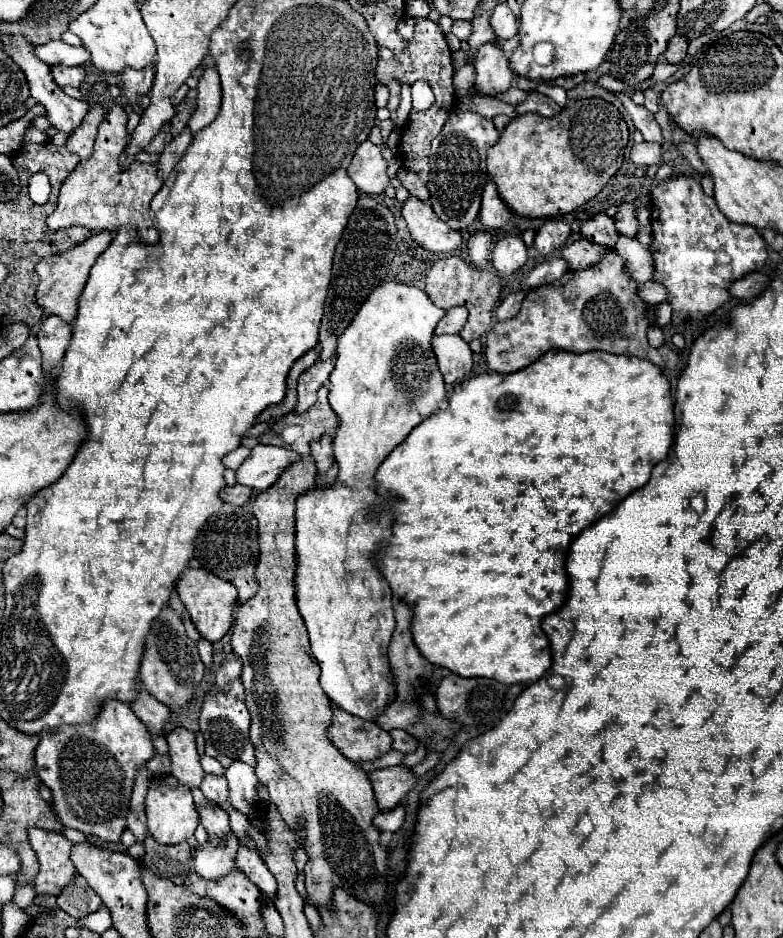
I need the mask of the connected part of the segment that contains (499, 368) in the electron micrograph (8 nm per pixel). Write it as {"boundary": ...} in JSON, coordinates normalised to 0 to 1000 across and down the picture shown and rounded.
{"boundary":[[[777,265],[759,285],[746,289],[725,287],[715,300],[677,308],[667,321],[664,334],[651,342],[633,344],[621,357],[621,387],[628,396],[646,400],[674,391],[692,376],[713,370],[728,376],[777,374],[810,378],[845,393],[861,393],[866,381],[853,381],[848,370],[835,372],[828,368],[825,355],[833,349],[828,334],[833,329],[835,325],[815,317],[815,302],[799,291],[794,274],[784,265]]]}

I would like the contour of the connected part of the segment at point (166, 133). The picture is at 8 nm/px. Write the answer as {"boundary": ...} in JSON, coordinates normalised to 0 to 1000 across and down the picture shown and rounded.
{"boundary":[[[212,131],[212,133],[207,133],[207,138],[204,138],[204,142],[192,150],[192,155],[186,157],[186,163],[204,163],[204,161],[209,161],[209,157],[215,155],[220,150],[220,144],[217,144],[217,133]]]}

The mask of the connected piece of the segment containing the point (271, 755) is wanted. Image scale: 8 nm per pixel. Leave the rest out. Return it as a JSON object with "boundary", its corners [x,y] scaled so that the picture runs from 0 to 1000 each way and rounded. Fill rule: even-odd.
{"boundary":[[[409,413],[406,428],[398,432],[391,440],[368,440],[352,449],[340,464],[332,464],[330,470],[340,474],[355,474],[355,477],[370,477],[386,485],[381,494],[368,498],[355,515],[345,519],[342,523],[332,526],[324,532],[324,549],[330,553],[330,568],[332,568],[332,598],[327,604],[327,617],[330,617],[330,632],[317,639],[312,645],[301,649],[299,660],[299,673],[296,673],[296,692],[309,703],[309,730],[314,739],[314,754],[322,764],[319,773],[319,790],[327,799],[327,828],[340,839],[345,856],[358,865],[360,873],[381,884],[386,882],[383,903],[393,909],[393,920],[388,924],[391,931],[391,952],[398,967],[421,967],[424,956],[429,948],[444,950],[452,958],[475,965],[483,969],[493,963],[493,946],[496,946],[496,905],[485,901],[485,884],[475,880],[475,873],[485,867],[485,860],[478,850],[475,835],[470,830],[470,824],[442,809],[429,794],[419,788],[419,775],[424,771],[427,752],[421,749],[419,741],[411,737],[406,722],[409,711],[404,709],[398,696],[396,696],[396,683],[393,675],[386,662],[386,656],[378,647],[378,555],[375,555],[375,541],[378,532],[388,528],[391,523],[404,519],[404,496],[393,491],[393,477],[396,470],[409,468],[414,462],[427,462],[432,447],[419,430],[419,413]]]}

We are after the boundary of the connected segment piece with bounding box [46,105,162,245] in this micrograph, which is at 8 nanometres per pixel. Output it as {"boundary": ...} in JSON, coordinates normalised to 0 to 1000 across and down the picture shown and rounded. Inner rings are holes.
{"boundary":[[[146,112],[135,127],[125,135],[120,161],[115,170],[100,174],[100,178],[82,191],[77,208],[74,208],[74,221],[66,229],[61,229],[61,242],[66,246],[74,246],[79,242],[89,240],[105,240],[115,244],[117,248],[130,246],[146,246],[161,240],[169,240],[176,248],[176,255],[184,261],[197,261],[202,257],[202,246],[192,236],[192,214],[207,199],[207,193],[197,184],[197,176],[171,172],[161,182],[153,182],[151,167],[161,159],[161,129],[163,123],[153,112]]]}

